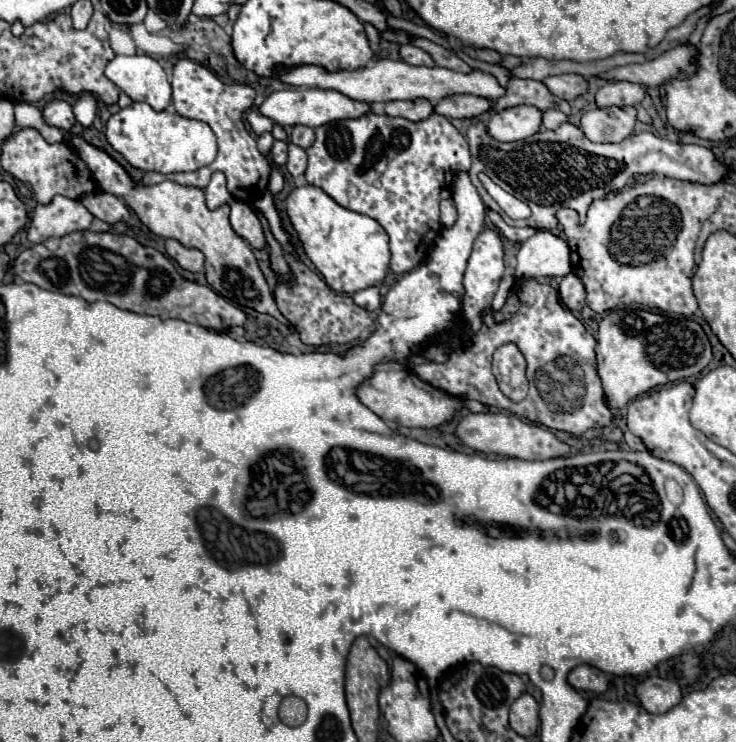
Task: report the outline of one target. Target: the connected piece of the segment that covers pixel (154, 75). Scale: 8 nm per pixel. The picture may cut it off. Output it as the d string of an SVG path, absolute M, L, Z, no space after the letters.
M115 56L105 68L105 76L131 100L143 100L153 110L165 110L171 102L167 74L151 56Z

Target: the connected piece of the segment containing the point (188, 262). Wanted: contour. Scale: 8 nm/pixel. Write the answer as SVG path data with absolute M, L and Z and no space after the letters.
M173 238L165 240L165 248L167 248L167 254L171 258L175 258L181 268L185 268L189 272L201 272L203 270L203 254L201 254L201 250L185 248L183 244L179 244Z

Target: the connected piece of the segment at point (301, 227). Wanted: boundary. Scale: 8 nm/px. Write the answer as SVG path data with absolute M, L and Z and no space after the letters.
M317 186L295 188L285 204L289 220L297 230L307 256L335 292L353 294L385 280L391 258L389 236L377 220L339 206Z

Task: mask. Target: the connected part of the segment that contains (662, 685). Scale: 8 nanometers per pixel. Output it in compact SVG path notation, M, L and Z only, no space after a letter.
M647 678L637 686L637 696L647 712L663 714L681 702L683 692L675 680Z

